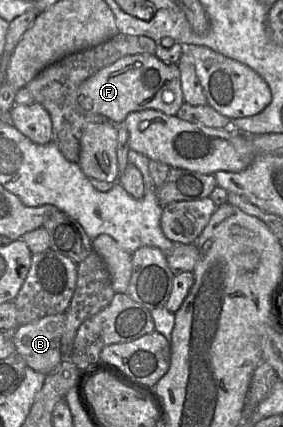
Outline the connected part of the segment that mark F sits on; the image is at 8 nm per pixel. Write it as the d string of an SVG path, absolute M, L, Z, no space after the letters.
M155 54L126 55L102 68L79 87L79 104L113 124L121 124L127 115L154 109L174 116L184 103L181 74L177 63L165 63Z

